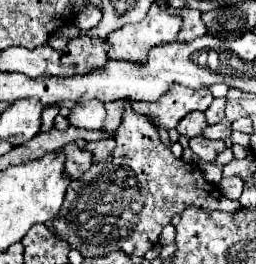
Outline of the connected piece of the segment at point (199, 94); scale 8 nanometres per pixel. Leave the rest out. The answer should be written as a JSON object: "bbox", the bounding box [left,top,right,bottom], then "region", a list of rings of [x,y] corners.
{"bbox":[132,83,214,129],"region":[[[172,83],[168,93],[160,97],[158,101],[146,103],[146,101],[136,101],[132,103],[132,109],[142,115],[152,115],[156,123],[160,123],[166,129],[172,129],[178,125],[178,121],[190,113],[190,111],[206,111],[210,103],[214,101],[212,93],[208,87],[192,89],[184,87],[180,83]]]}

